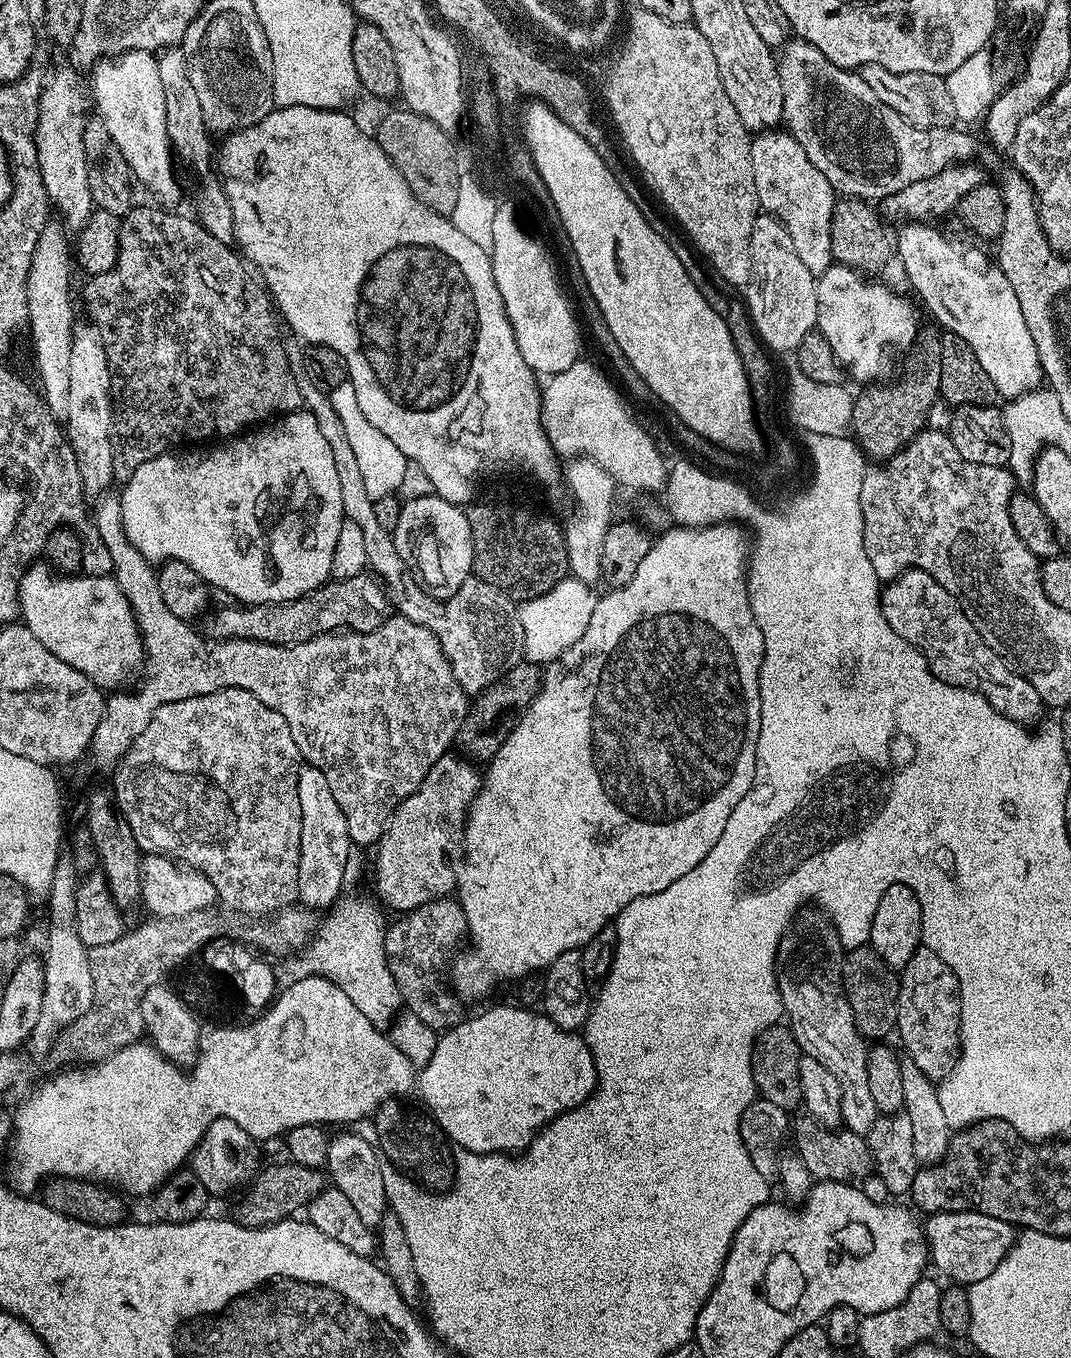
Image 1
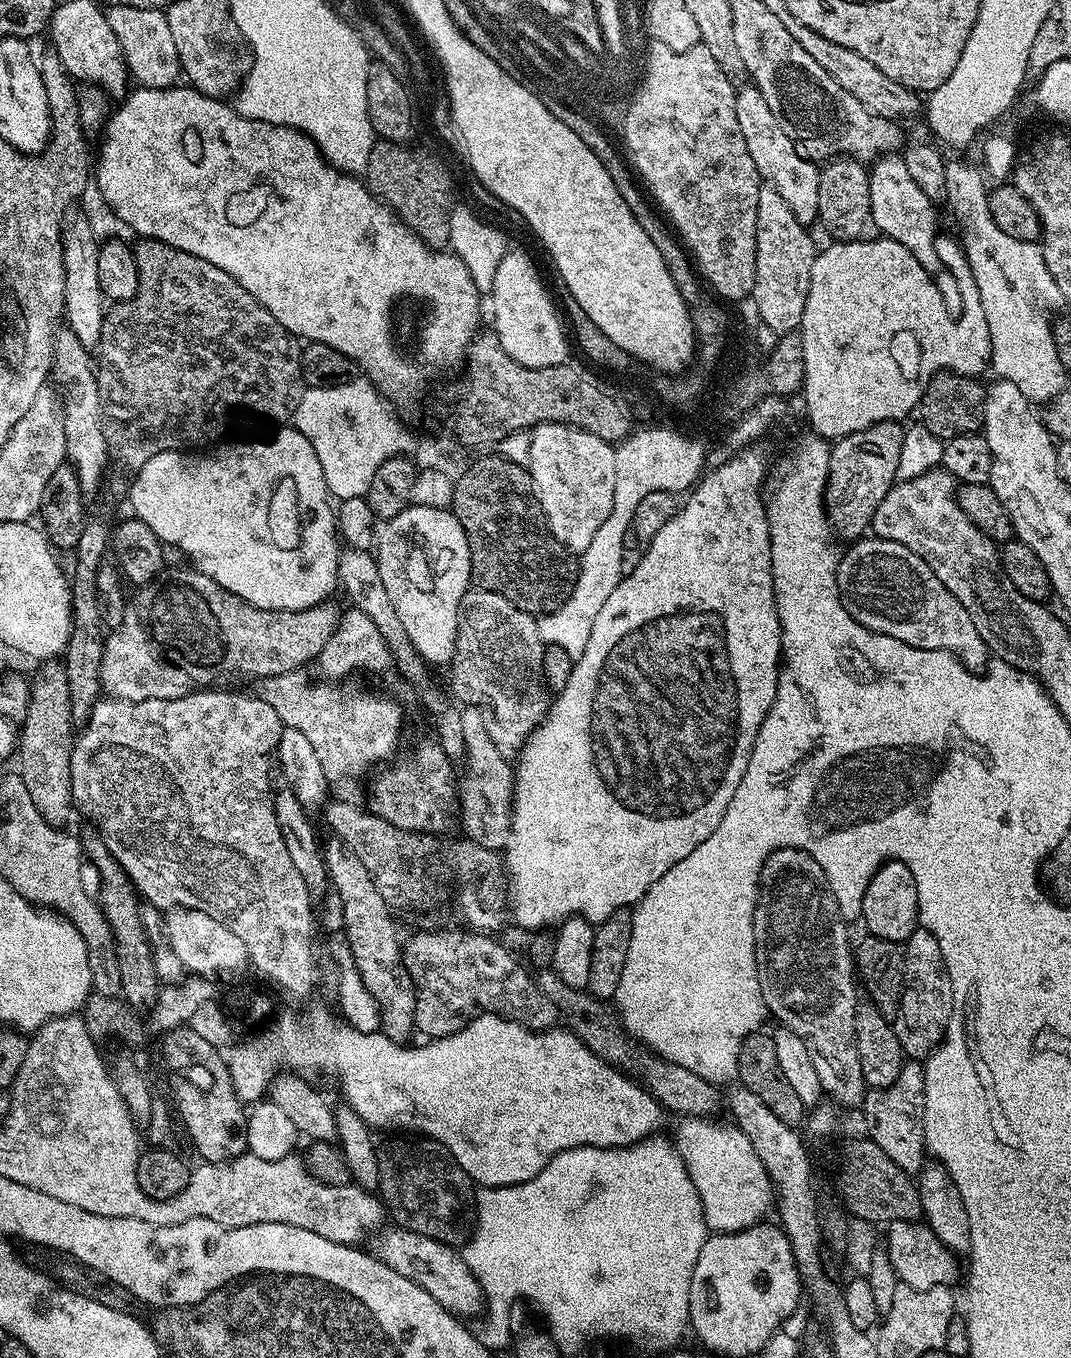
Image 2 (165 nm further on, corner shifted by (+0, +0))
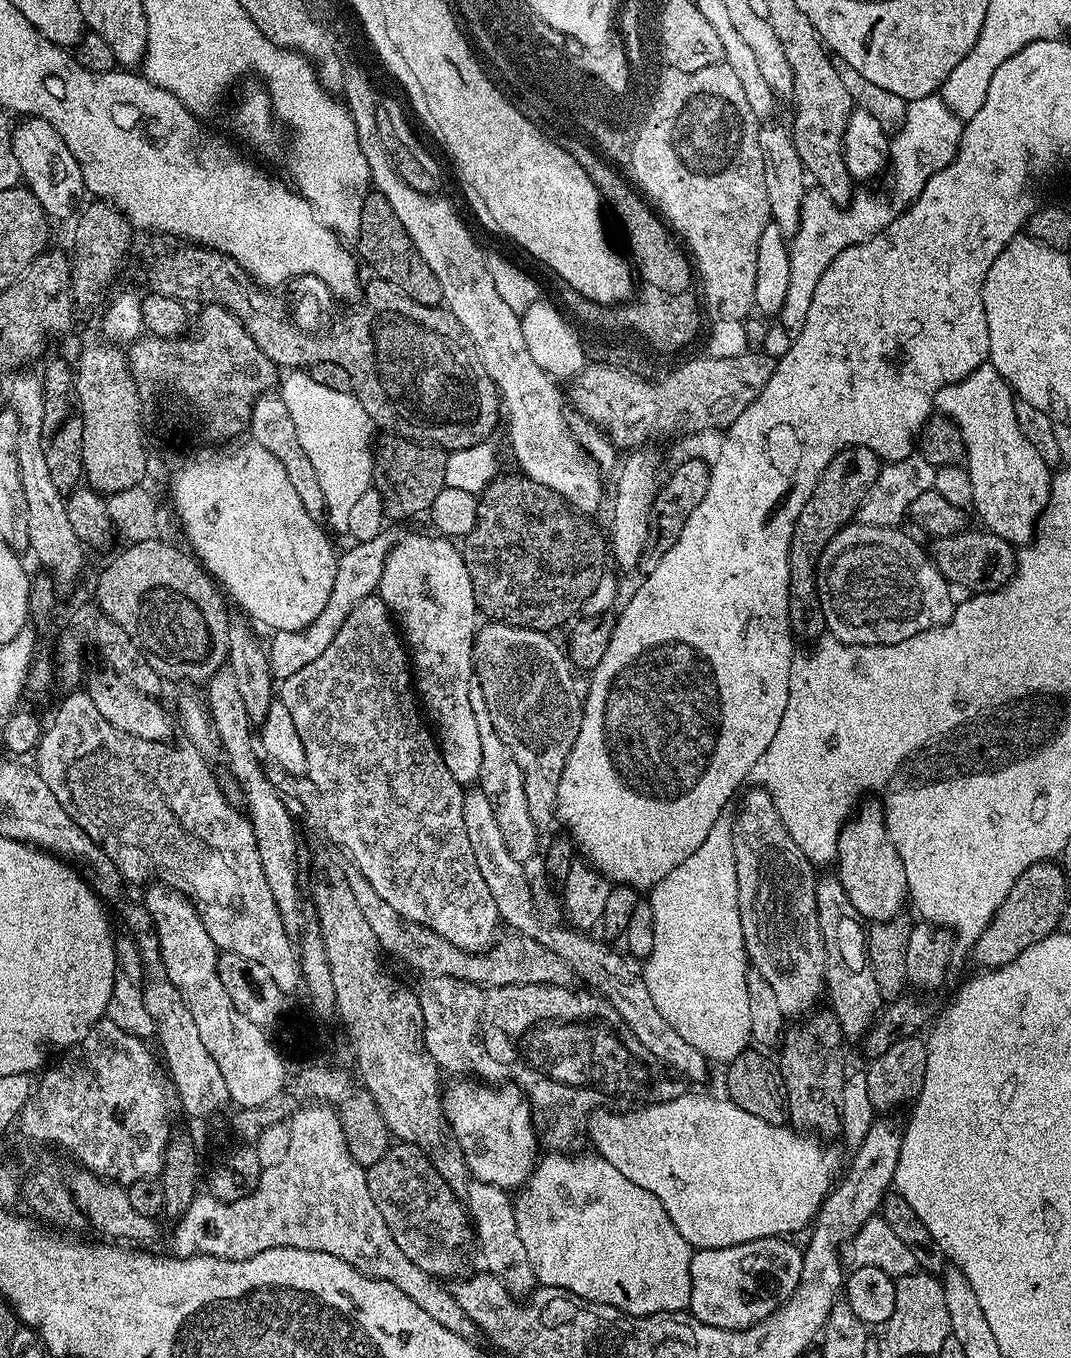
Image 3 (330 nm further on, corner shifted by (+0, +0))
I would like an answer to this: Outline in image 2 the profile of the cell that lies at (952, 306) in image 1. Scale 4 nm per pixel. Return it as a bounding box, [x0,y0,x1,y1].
[868,154,962,314]

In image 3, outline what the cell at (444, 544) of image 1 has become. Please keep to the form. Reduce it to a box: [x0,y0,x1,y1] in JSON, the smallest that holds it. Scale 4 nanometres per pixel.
[378,534,483,786]

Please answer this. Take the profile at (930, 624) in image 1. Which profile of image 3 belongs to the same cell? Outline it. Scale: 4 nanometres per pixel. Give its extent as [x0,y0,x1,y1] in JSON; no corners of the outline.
[816,522,953,644]

